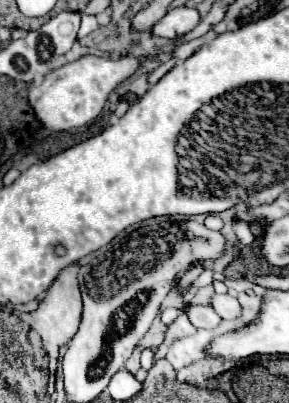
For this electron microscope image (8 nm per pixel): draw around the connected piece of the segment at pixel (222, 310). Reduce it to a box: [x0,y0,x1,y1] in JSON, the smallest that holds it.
[210,294,240,318]

